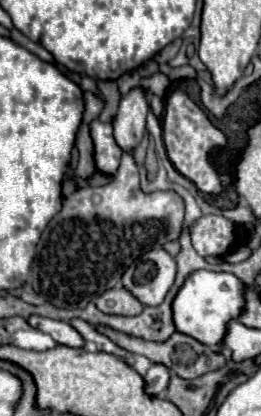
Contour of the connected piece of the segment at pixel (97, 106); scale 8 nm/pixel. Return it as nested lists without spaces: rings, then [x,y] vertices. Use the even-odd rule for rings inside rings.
[[[86,92],[84,94],[84,100],[86,100],[86,112],[84,112],[84,122],[90,124],[92,120],[96,120],[104,108],[104,102],[102,98],[98,98],[94,92]]]

